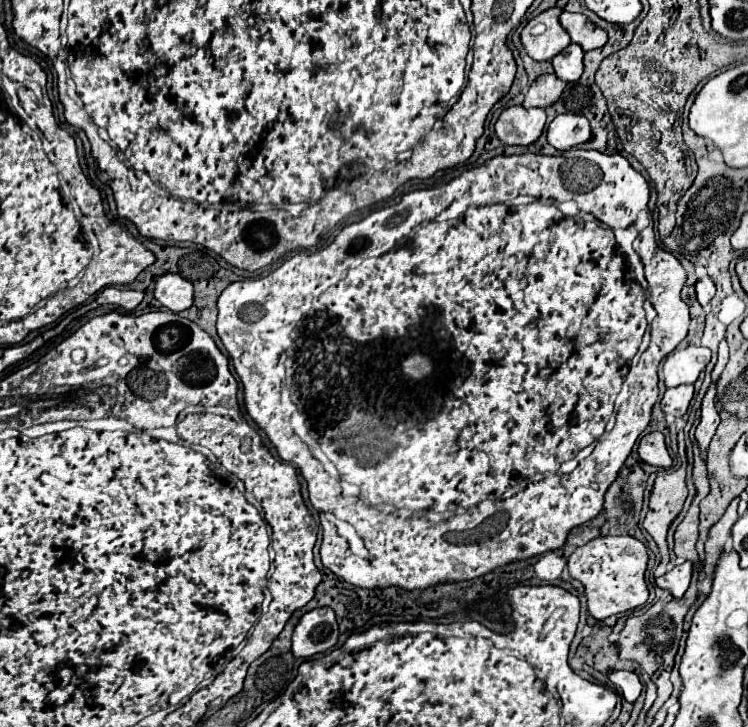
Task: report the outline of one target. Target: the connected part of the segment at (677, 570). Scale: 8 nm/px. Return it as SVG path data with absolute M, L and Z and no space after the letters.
M683 562L675 566L671 572L667 572L665 576L657 578L657 586L669 590L675 598L683 598L691 582L691 574L693 574L691 570L693 570L693 562Z

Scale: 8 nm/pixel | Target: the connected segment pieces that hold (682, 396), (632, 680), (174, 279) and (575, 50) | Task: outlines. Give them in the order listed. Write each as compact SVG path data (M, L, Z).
M693 384L667 388L667 392L665 392L663 400L661 400L661 408L667 414L667 418L671 418L671 420L681 418L687 412L693 394L695 394L695 386Z
M611 672L609 680L613 682L615 688L619 688L619 694L627 700L627 702L635 702L641 694L641 680L637 674L633 672Z
M165 274L157 278L155 298L171 312L181 312L193 306L193 284L179 274Z
M569 44L567 50L563 50L563 54L555 56L555 60L551 62L555 68L557 78L565 80L565 82L577 82L583 74L583 50L579 50L579 46Z

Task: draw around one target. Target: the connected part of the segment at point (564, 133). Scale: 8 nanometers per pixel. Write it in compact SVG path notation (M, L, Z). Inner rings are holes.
M561 114L547 128L547 140L553 148L565 152L591 138L589 120L581 114Z

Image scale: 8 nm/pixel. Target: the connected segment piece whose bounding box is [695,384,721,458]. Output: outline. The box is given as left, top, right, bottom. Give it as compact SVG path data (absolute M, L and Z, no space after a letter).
M711 384L709 390L705 392L705 396L703 396L701 420L699 420L699 426L697 426L697 430L695 430L695 438L697 438L697 442L699 442L699 448L701 448L703 458L705 458L705 454L707 454L707 452L705 452L707 446L709 446L709 442L711 442L711 438L713 438L713 434L715 434L719 422L721 422L719 412L717 412L713 400L715 400L715 384Z

